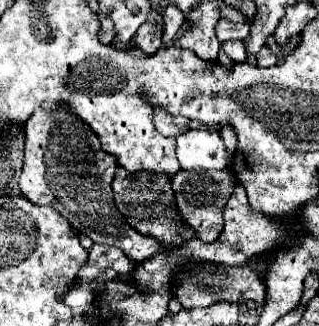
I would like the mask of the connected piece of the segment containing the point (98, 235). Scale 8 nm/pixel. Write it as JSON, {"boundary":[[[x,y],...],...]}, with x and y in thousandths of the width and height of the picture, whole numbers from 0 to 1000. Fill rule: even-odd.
{"boundary":[[[204,322],[160,340],[129,328],[85,365],[78,408],[78,488],[60,574],[97,623],[160,629],[235,709],[279,721],[292,745],[373,758],[404,794],[448,801],[498,776],[505,752],[492,733],[429,715],[404,696],[386,660],[373,660],[348,580],[348,555],[367,525],[361,482],[317,457],[310,420],[298,420],[298,402],[285,402],[273,377],[248,371]],[[191,371],[204,377],[191,383]]]}

